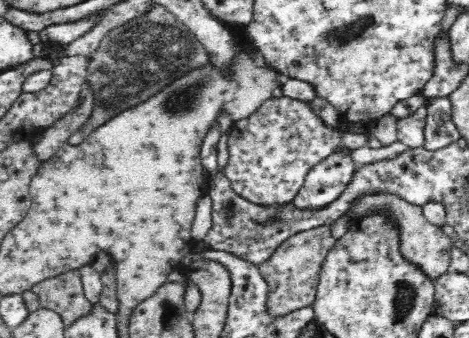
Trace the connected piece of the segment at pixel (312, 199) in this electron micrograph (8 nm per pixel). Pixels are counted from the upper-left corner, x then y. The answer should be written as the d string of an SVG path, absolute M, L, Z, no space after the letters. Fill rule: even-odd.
M332 154L314 165L306 175L294 203L298 207L323 207L340 196L356 168L348 154Z

